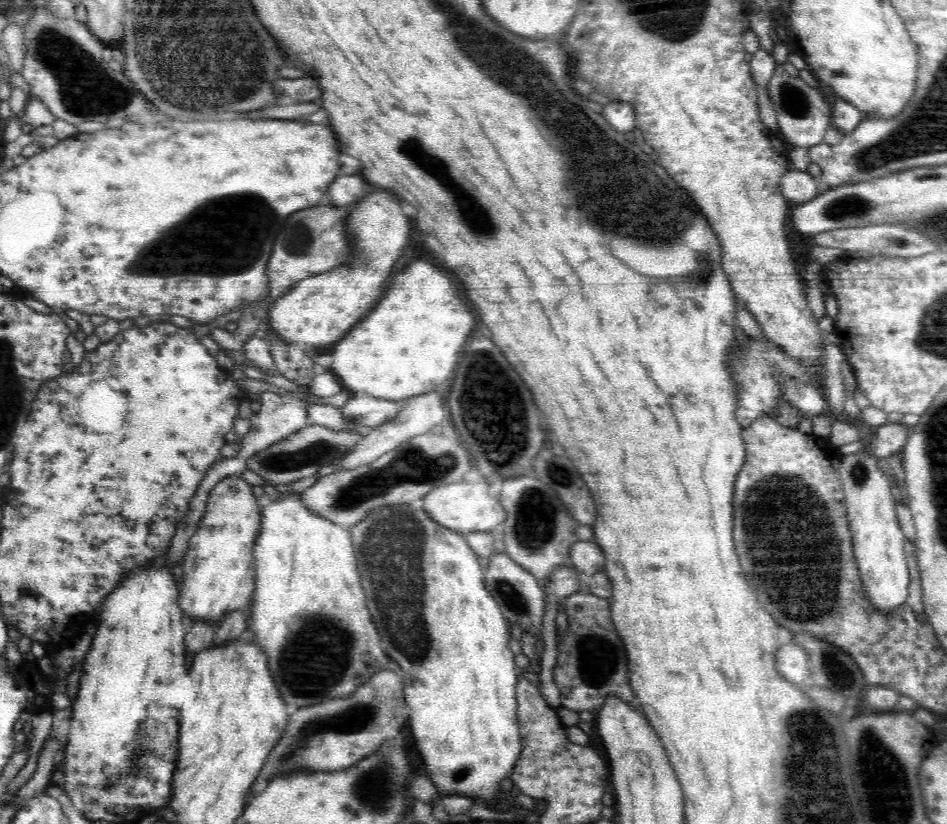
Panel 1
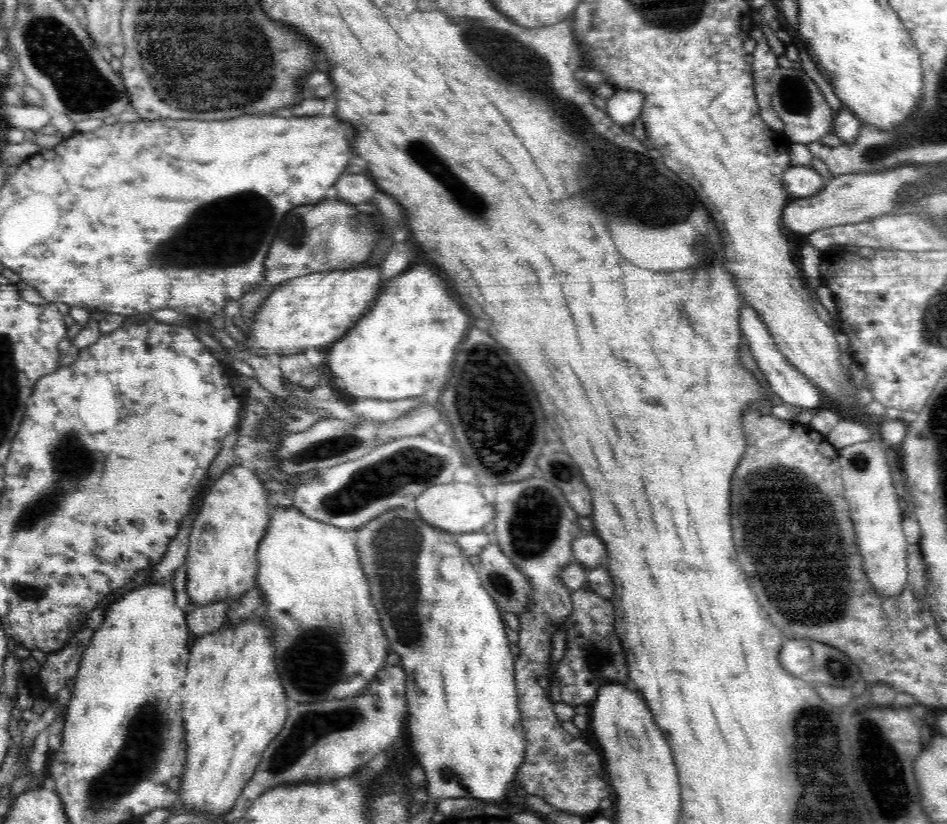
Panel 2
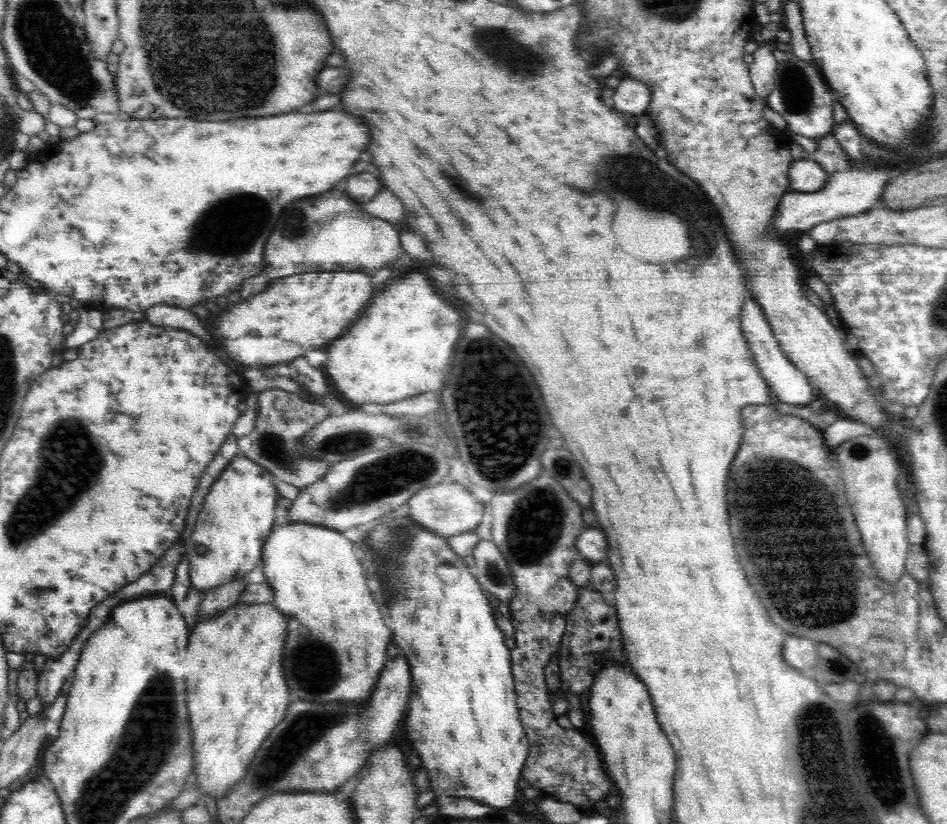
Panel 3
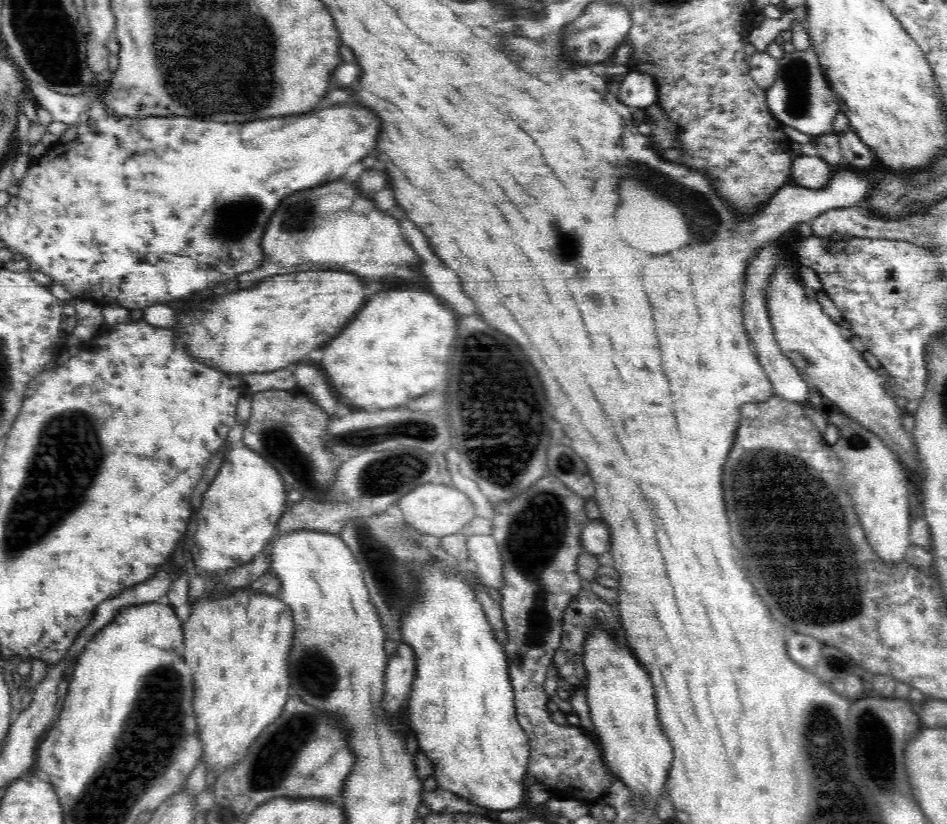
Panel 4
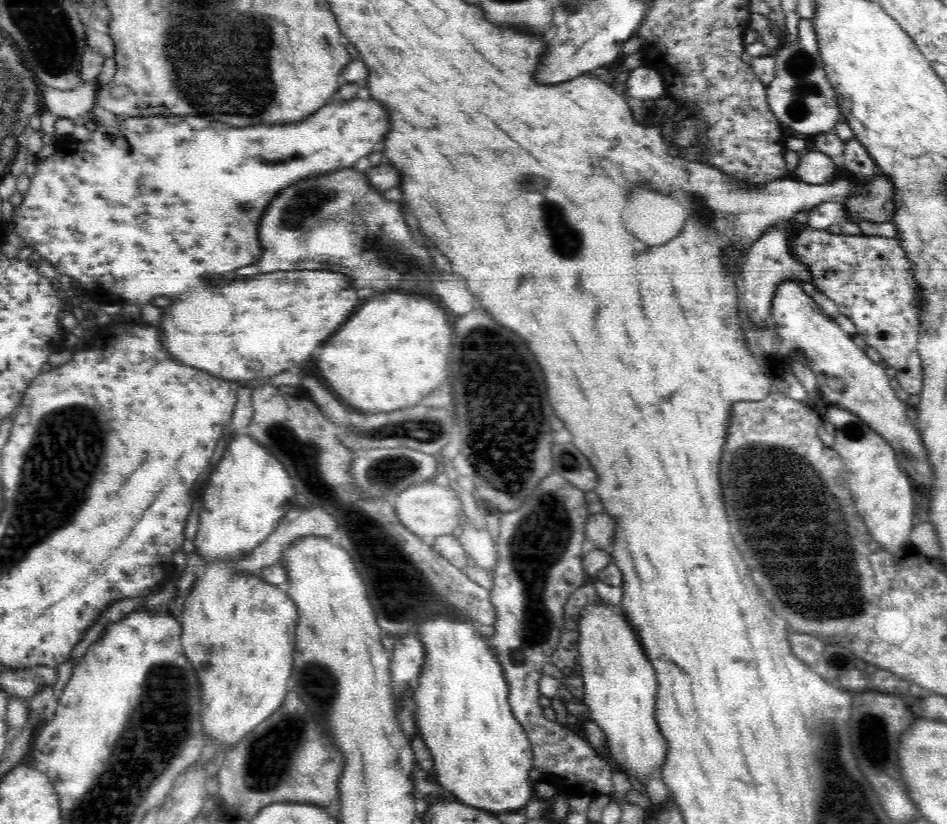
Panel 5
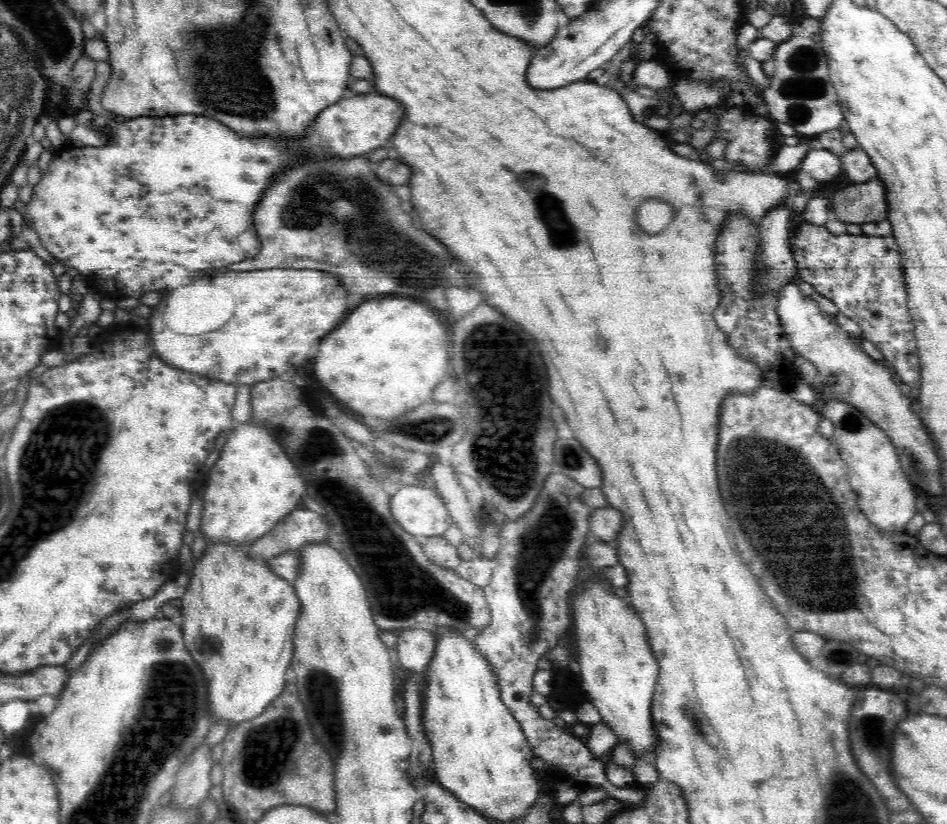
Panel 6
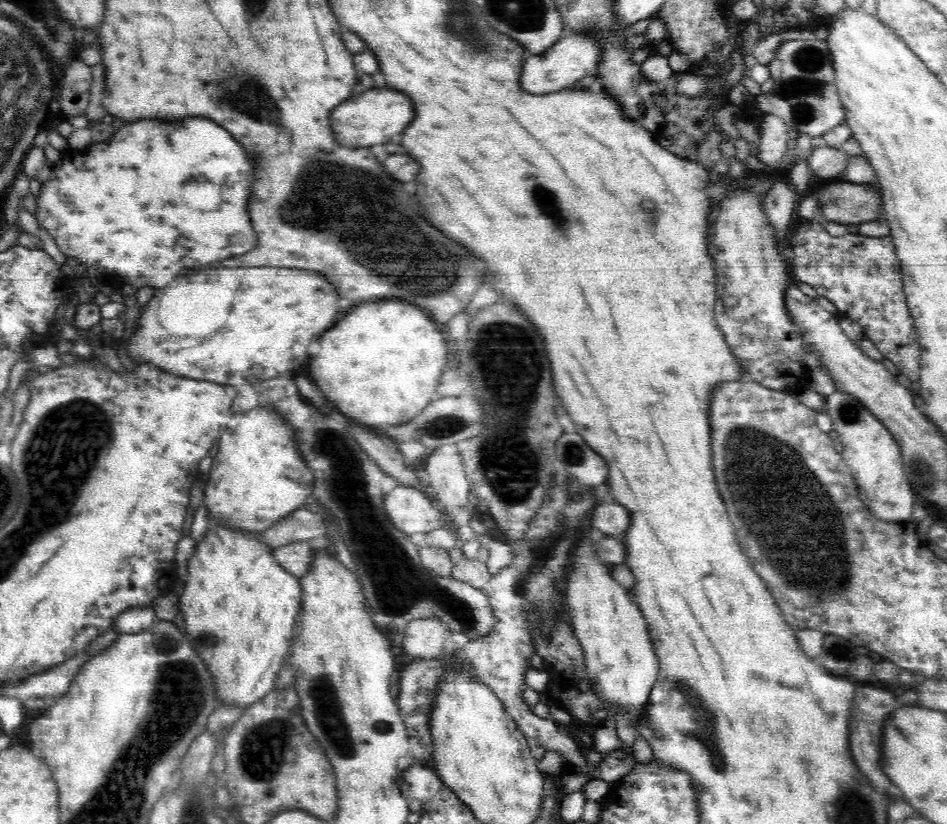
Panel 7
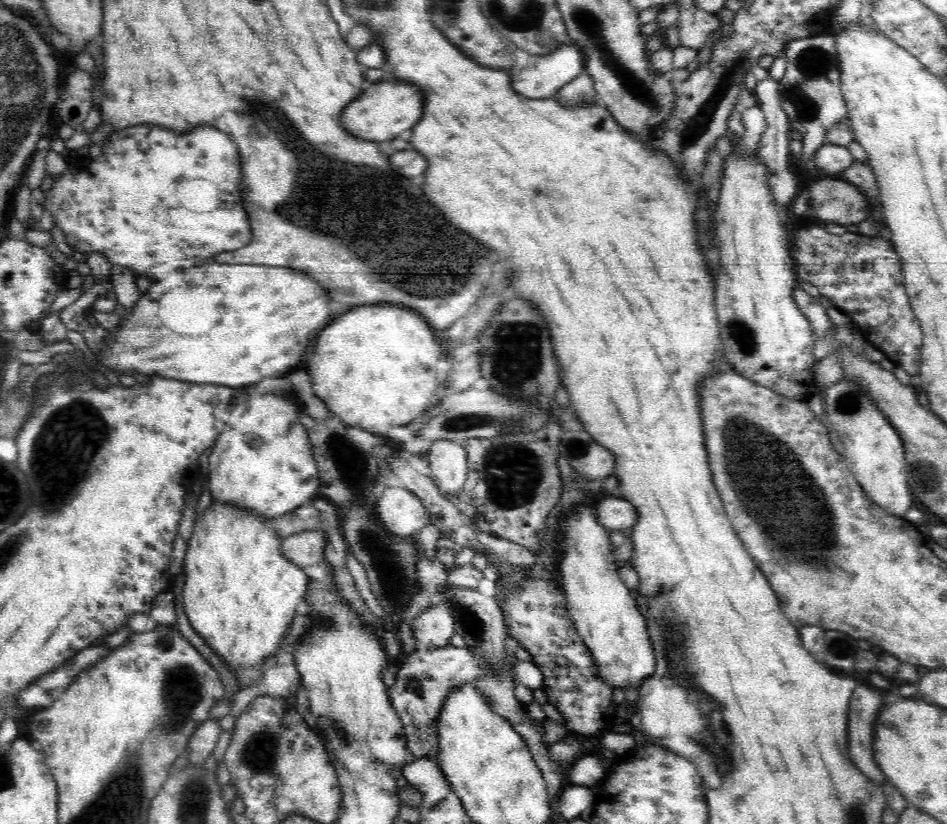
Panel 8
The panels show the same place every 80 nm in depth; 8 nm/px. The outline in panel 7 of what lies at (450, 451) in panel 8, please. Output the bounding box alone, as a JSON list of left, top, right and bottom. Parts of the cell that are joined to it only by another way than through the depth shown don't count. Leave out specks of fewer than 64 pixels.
[426,450,472,527]

